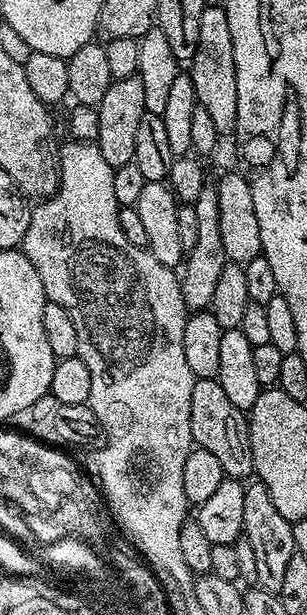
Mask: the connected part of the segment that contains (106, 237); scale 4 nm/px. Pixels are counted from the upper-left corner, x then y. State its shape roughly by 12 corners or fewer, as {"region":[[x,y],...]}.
{"region":[[62,148],[20,245],[72,314],[100,491],[155,573],[180,554],[195,376],[179,273]]}

